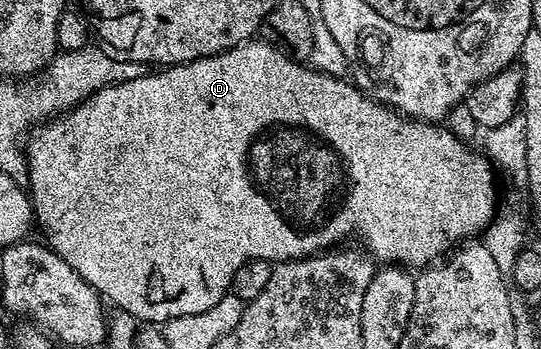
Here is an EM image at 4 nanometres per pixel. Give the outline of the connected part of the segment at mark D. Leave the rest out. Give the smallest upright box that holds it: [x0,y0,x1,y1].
[25,38,496,326]

